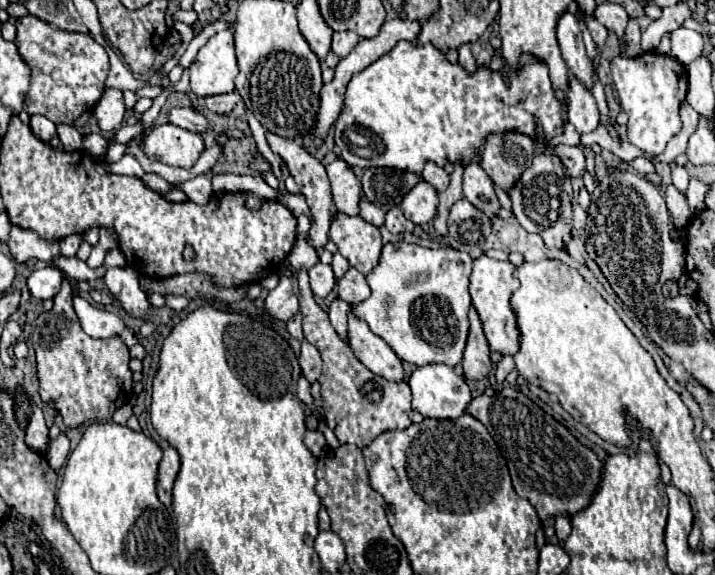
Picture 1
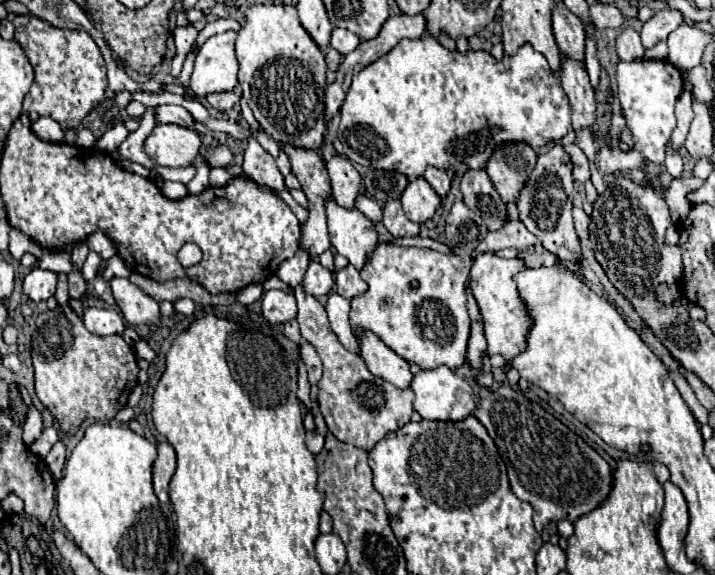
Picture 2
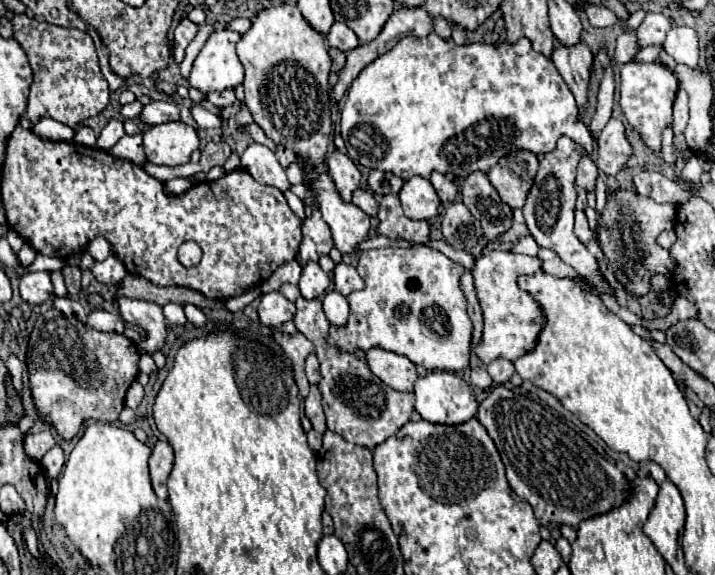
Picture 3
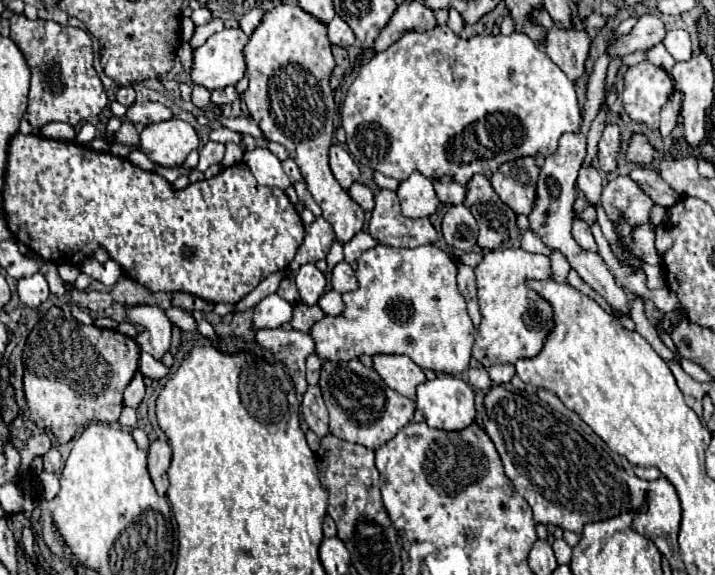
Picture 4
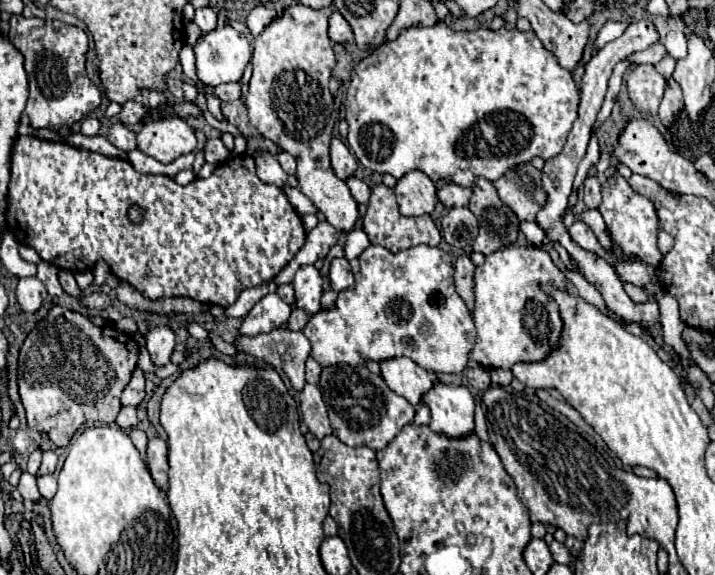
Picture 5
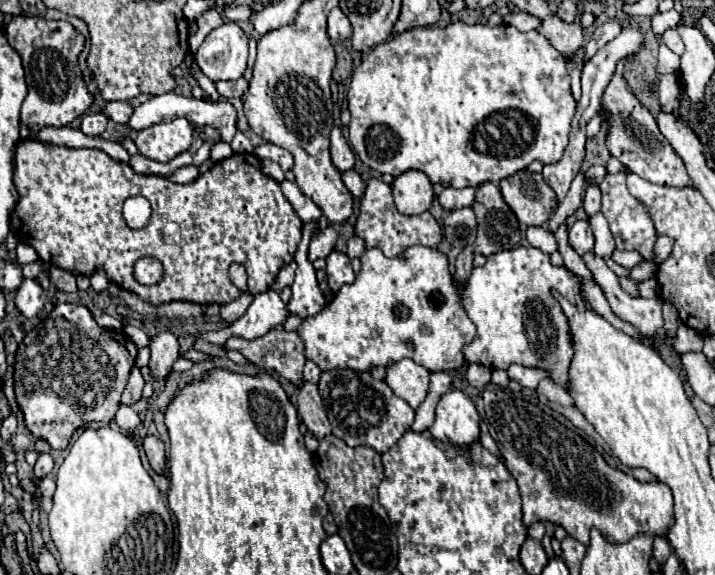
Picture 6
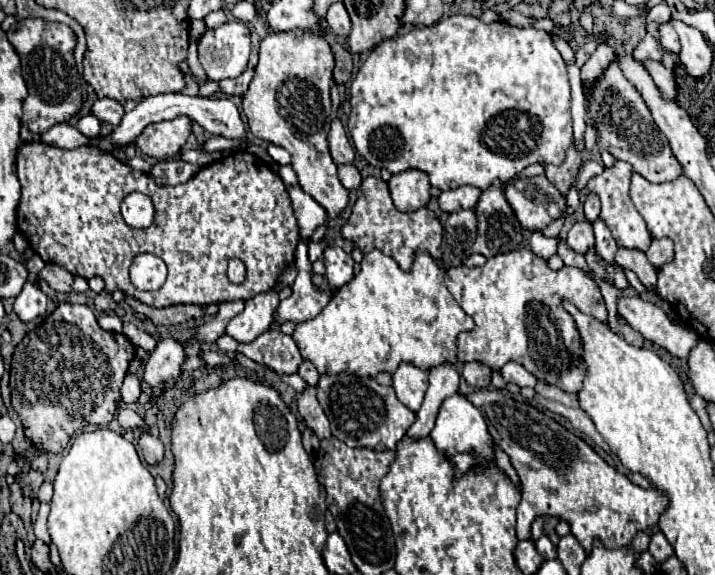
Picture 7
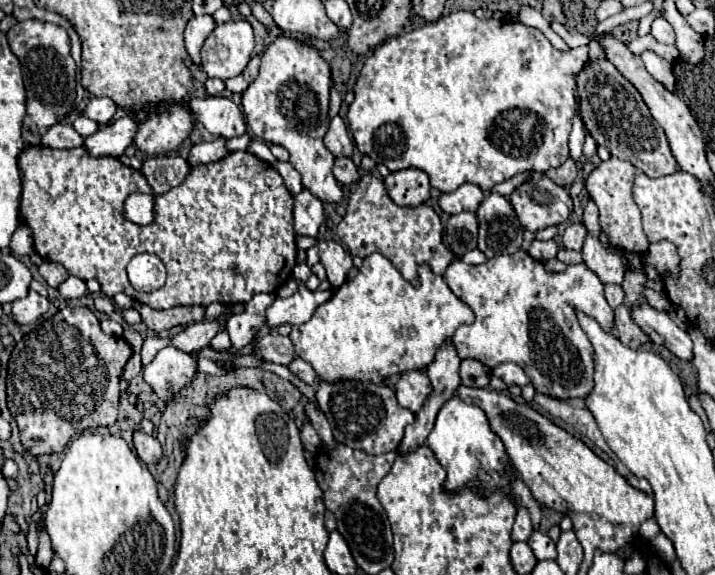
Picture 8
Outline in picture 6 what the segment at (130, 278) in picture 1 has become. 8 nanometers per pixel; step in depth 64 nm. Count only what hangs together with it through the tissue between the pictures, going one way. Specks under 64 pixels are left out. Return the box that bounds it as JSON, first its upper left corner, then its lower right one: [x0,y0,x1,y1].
[150,332,180,380]

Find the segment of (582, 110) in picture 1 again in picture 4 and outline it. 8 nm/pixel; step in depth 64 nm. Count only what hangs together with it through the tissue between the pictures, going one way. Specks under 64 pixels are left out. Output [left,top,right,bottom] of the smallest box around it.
[530,6,588,80]

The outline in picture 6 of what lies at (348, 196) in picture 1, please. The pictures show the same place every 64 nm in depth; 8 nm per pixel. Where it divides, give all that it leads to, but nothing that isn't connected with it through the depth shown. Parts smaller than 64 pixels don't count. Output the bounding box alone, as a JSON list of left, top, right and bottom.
[330,128,354,172]

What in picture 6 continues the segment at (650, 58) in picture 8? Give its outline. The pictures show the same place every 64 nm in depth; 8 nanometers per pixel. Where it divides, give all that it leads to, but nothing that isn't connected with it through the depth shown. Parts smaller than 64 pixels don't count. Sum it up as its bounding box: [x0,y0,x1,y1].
[658,74,680,112]

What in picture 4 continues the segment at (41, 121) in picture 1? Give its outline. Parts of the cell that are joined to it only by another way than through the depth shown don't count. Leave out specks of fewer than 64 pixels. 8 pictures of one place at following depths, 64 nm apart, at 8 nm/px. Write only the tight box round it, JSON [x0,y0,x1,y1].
[38,122,76,142]

